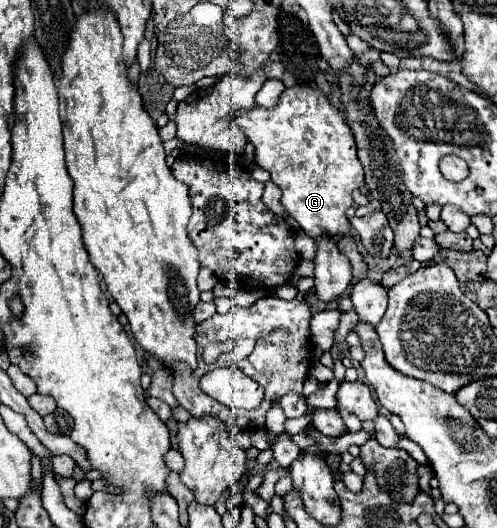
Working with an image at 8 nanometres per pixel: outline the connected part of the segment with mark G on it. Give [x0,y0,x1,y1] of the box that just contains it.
[233,86,369,238]

